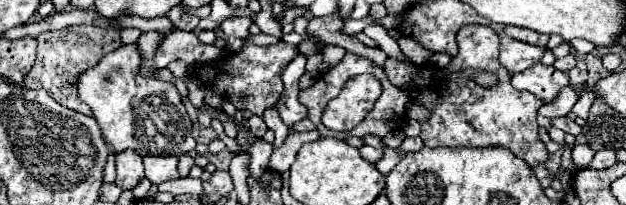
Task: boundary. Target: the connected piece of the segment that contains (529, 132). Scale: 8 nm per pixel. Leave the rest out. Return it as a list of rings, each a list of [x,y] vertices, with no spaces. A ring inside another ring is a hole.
[[[468,24],[462,30],[458,30],[458,48],[460,52],[454,56],[454,60],[444,66],[432,66],[432,64],[414,64],[410,60],[394,60],[388,58],[384,62],[384,72],[390,78],[390,82],[400,88],[402,92],[406,92],[410,96],[410,106],[418,104],[424,106],[430,116],[426,120],[422,120],[422,142],[428,148],[440,148],[440,146],[448,146],[448,148],[458,148],[458,146],[470,146],[470,148],[488,148],[488,146],[502,146],[514,152],[514,156],[522,158],[526,164],[536,166],[536,164],[544,164],[548,158],[548,150],[546,146],[540,142],[538,138],[538,122],[536,122],[536,112],[538,108],[544,104],[540,98],[536,98],[530,92],[520,92],[510,84],[510,72],[500,66],[498,62],[498,34],[490,28],[490,26],[482,26],[482,24]],[[476,70],[492,70],[498,76],[498,84],[494,88],[482,88],[472,80],[472,74]]]

